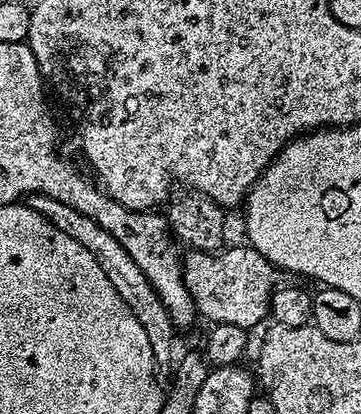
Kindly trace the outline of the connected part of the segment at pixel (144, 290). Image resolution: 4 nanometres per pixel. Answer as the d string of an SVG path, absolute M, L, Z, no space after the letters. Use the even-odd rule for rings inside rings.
M44 193L31 194L25 199L25 203L40 213L46 221L53 223L53 227L57 227L59 231L65 231L65 235L69 235L69 239L77 239L77 243L81 243L81 247L85 247L85 251L89 251L89 255L93 255L93 259L97 259L101 271L105 271L105 279L109 279L109 283L113 283L113 291L117 291L117 295L121 295L121 299L125 299L129 311L133 311L133 315L137 315L137 323L141 323L145 335L149 335L149 347L153 347L156 362L163 363L163 361L169 360L171 340L174 339L175 332L177 332L176 326L168 317L167 309L161 303L157 291L149 283L149 279L145 279L145 271L141 271L141 267L137 267L137 263L133 263L133 255L129 255L129 251L125 251L125 247L121 247L121 243L117 243L117 239L113 239L106 224L102 220L94 221L89 215L90 212L76 211L75 208L58 202L57 199L49 199L49 195Z

